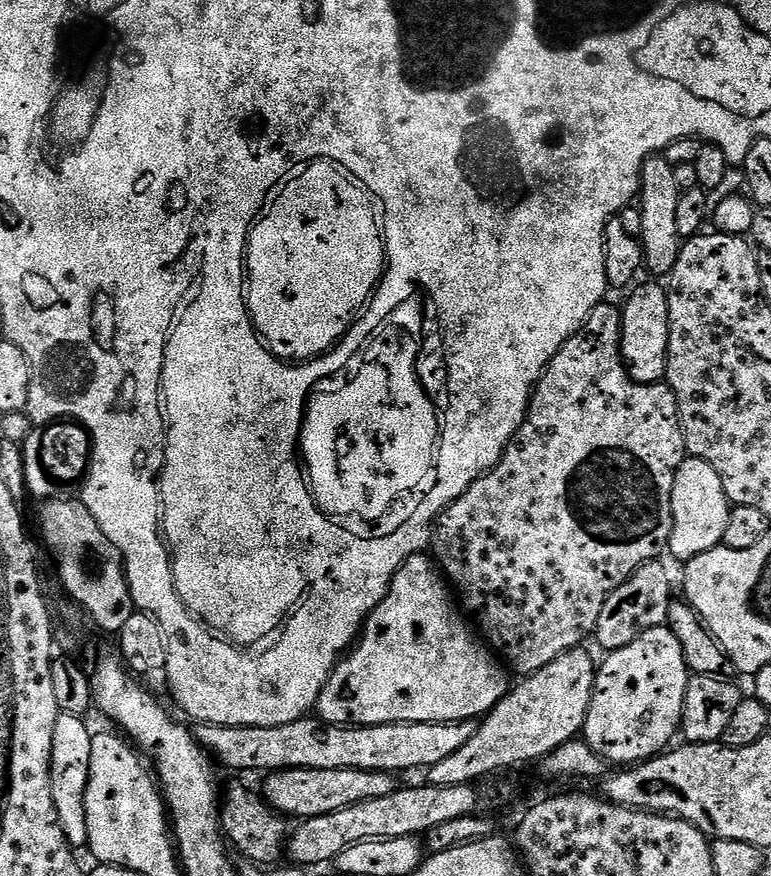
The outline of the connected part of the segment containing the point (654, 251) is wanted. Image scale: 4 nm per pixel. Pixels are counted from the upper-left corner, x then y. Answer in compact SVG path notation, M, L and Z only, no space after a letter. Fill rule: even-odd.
M657 154L652 156L646 163L642 166L642 170L640 171L640 190L638 193L638 205L640 204L640 232L638 228L638 239L640 245L644 248L644 268L647 271L652 271L656 278L666 278L668 277L672 271L674 270L674 262L678 262L678 254L680 253L680 245L682 243L682 238L678 234L678 202L680 201L680 187L678 186L678 182L674 182L674 174L676 173L676 169L673 168L670 162L666 162L663 158L663 155Z

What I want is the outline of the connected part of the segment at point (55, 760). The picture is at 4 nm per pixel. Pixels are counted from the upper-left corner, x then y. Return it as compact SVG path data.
M61 714L56 719L50 758L50 790L54 794L54 810L58 810L58 822L62 826L62 834L66 834L69 844L76 850L84 850L88 846L86 782L90 778L90 742L94 732L84 723L86 720L83 716Z

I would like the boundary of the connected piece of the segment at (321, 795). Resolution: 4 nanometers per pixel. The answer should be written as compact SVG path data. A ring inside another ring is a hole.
M286 768L282 772L273 772L263 777L264 788L262 787L262 795L272 809L274 809L279 815L285 818L293 818L292 816L300 816L296 818L303 818L309 820L315 816L325 816L326 814L334 814L334 810L342 810L346 806L354 806L360 802L369 801L372 798L382 798L388 796L388 794L395 791L398 787L398 782L393 773L380 772L380 771L360 771L360 770L310 770L309 768Z

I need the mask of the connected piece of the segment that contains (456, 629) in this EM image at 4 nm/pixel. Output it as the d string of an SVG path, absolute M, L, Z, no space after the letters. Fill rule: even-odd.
M427 555L411 556L394 574L392 584L388 588L388 593L384 596L384 600L364 621L364 626L360 629L360 635L354 647L336 663L336 669L330 674L330 678L320 695L318 716L326 724L346 724L349 726L362 724L378 726L379 724L397 724L398 722L426 722L427 724L433 724L434 722L476 720L487 716L492 711L493 706L510 691L507 675L509 676L509 673L506 671L505 665L474 635L469 621L465 619L461 609L454 603L450 585L442 575L439 567Z

